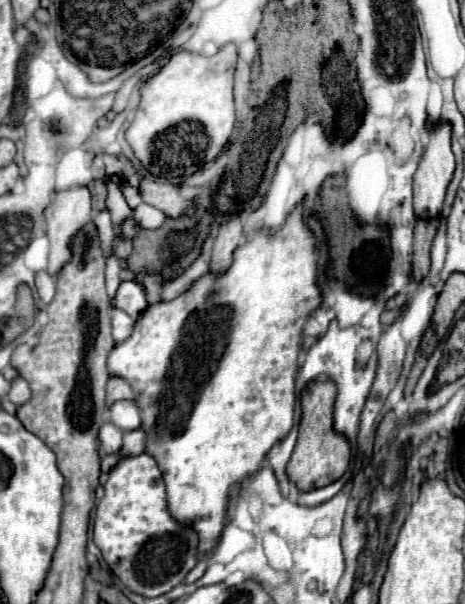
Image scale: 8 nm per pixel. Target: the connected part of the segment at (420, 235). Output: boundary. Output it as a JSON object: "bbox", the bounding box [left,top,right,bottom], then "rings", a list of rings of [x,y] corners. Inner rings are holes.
{"bbox":[414,219,438,281],"rings":[[[418,219],[414,233],[414,279],[422,281],[430,269],[430,245],[438,229],[438,219]]]}

